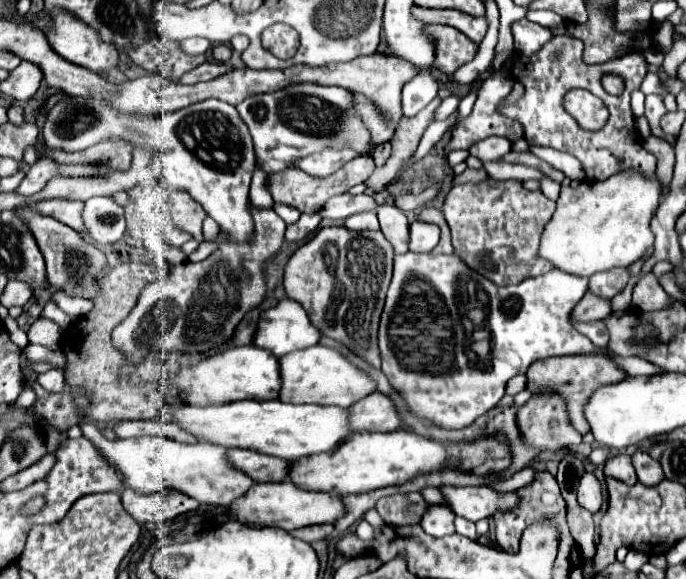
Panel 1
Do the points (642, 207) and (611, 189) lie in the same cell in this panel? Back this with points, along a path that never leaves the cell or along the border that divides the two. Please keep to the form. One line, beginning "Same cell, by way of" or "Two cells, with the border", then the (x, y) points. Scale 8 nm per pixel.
Same cell, by way of (629, 191)

